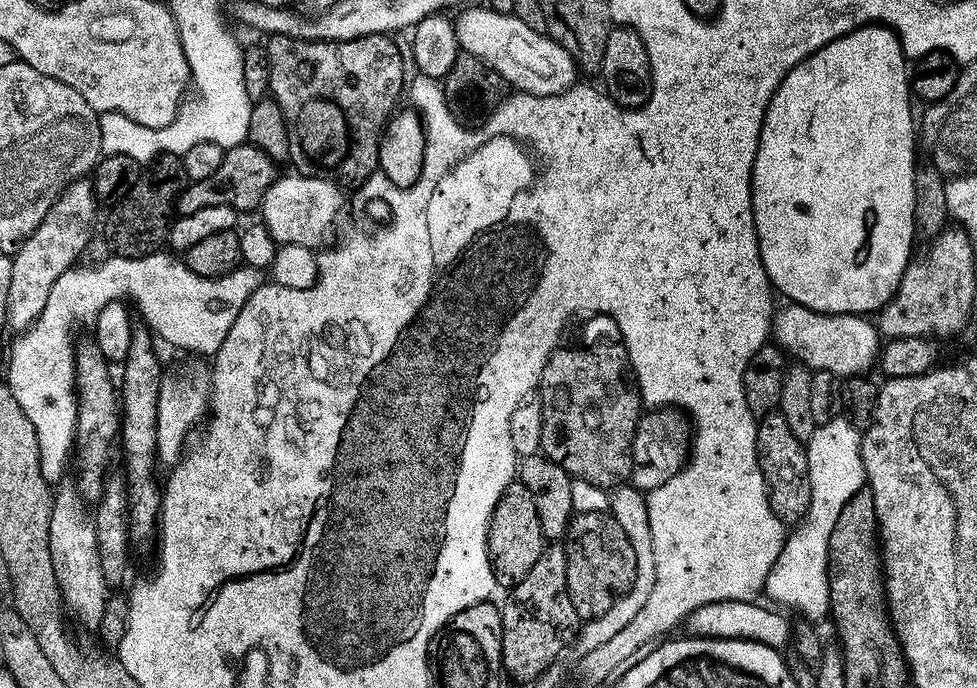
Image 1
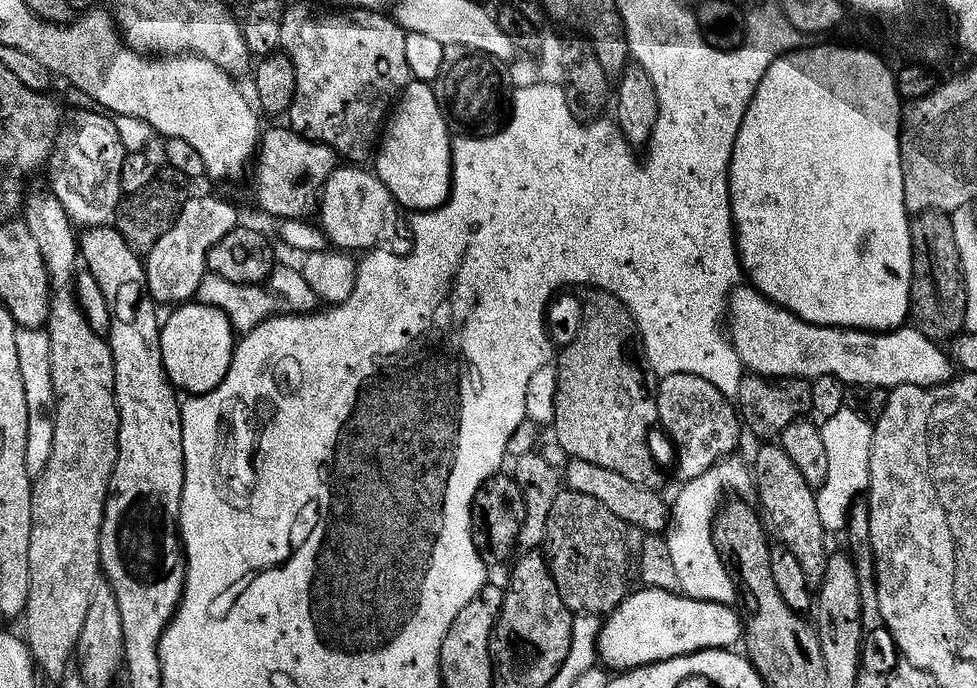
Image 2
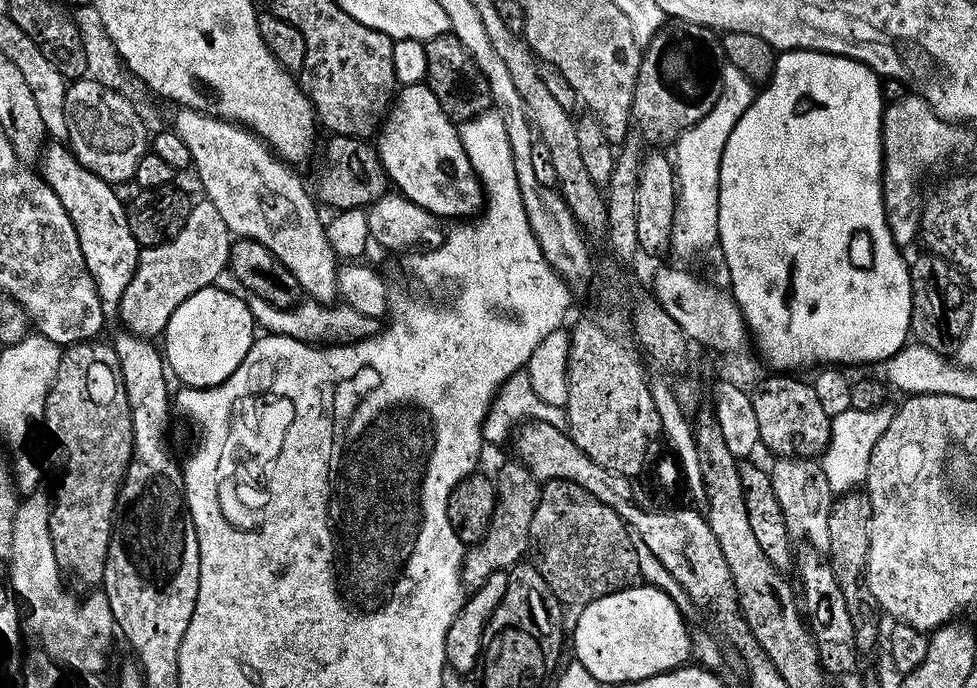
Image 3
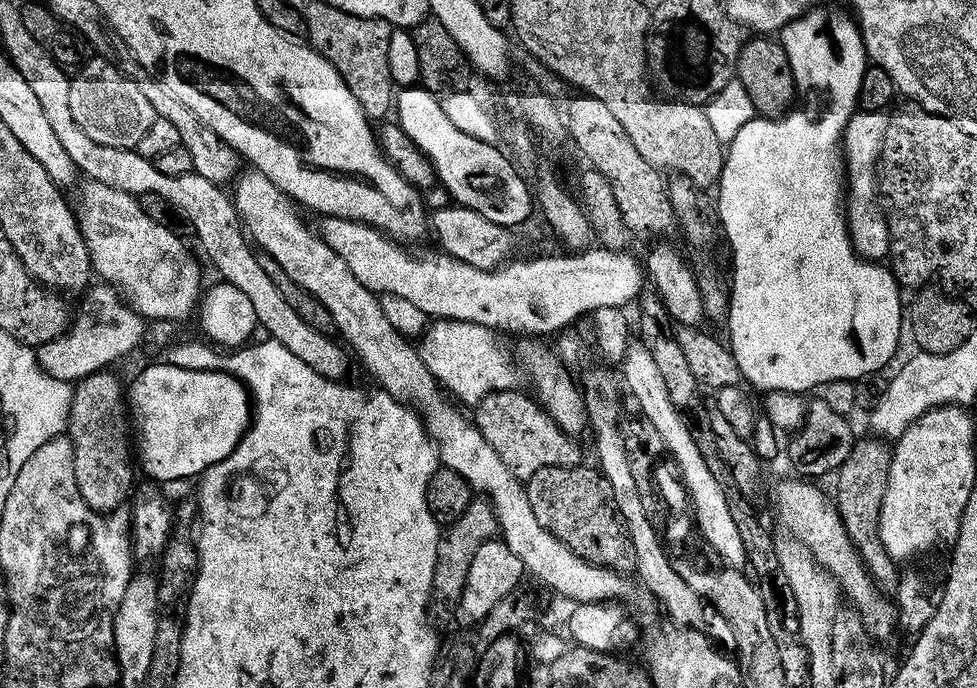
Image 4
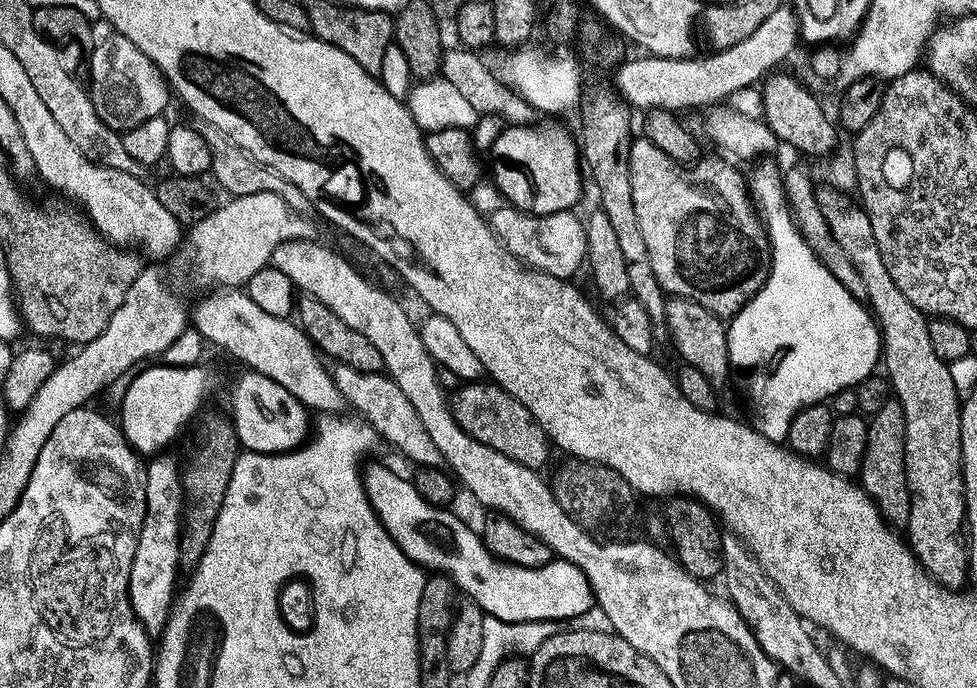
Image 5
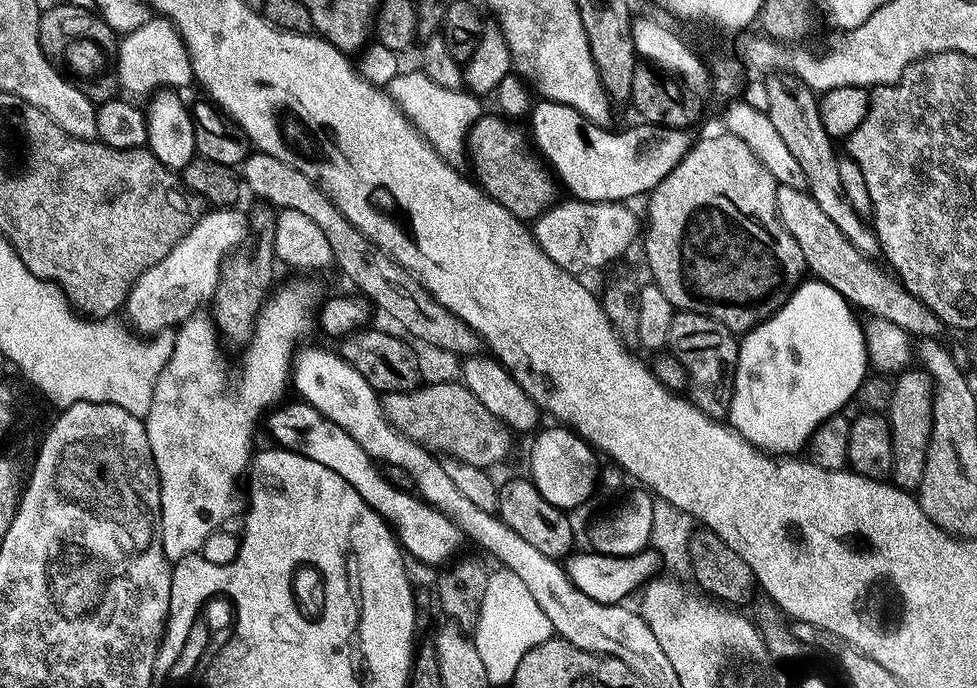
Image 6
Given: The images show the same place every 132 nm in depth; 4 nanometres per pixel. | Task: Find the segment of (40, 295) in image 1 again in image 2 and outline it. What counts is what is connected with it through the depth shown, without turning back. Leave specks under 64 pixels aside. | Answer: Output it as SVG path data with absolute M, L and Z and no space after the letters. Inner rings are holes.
M74 110L63 117L55 146L49 156L46 168L48 187L58 198L70 222L80 228L103 227L116 215L116 208L123 199L121 190L122 162L127 156L127 148L118 134L115 121L105 113L95 110Z

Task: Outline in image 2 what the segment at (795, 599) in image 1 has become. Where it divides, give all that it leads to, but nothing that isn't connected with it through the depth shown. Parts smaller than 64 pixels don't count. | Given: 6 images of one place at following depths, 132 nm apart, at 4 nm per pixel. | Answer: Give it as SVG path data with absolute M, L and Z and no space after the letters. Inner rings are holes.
M842 407L833 417L825 419L819 425L822 434L822 446L826 446L826 482L815 489L818 518L822 518L825 533L832 534L848 523L848 510L852 501L857 499L868 487L868 463L870 462L870 442L872 441L872 424L859 416L854 410Z

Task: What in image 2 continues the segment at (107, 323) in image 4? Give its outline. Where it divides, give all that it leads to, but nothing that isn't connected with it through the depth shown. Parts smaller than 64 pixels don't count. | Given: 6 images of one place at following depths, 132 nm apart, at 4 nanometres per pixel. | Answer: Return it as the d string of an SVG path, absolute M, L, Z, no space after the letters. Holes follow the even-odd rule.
M192 196L185 199L180 215L176 217L170 230L154 242L154 246L146 253L144 273L148 283L148 293L157 305L177 306L199 293L200 283L208 272L208 255L214 242L222 238L222 234L230 234L238 226L236 208L219 200L216 196Z

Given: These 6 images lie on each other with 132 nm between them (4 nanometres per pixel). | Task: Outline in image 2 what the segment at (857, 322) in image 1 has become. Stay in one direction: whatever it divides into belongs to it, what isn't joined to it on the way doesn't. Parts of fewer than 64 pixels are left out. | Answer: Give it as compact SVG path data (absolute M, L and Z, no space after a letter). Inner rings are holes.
M747 282L737 284L728 296L726 331L740 363L757 376L815 378L833 375L845 386L865 384L885 390L903 384L931 388L933 384L945 384L954 376L954 364L949 355L939 349L937 341L923 336L915 326L901 326L887 332L866 332L863 328L811 324L767 300Z

